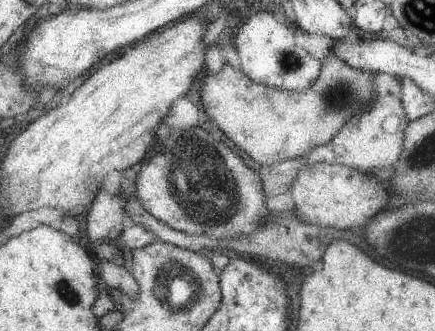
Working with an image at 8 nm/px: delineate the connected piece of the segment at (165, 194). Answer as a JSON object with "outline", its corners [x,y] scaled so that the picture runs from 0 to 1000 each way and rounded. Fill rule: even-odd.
{"outline":[[[455,381],[430,393],[391,387],[366,417],[366,432],[356,435],[324,489],[324,508],[310,532],[310,592],[329,634],[379,671],[398,695],[497,722],[568,713],[605,677],[605,659],[616,644],[609,622],[611,589],[598,577],[593,520],[568,508],[554,477]]]}

